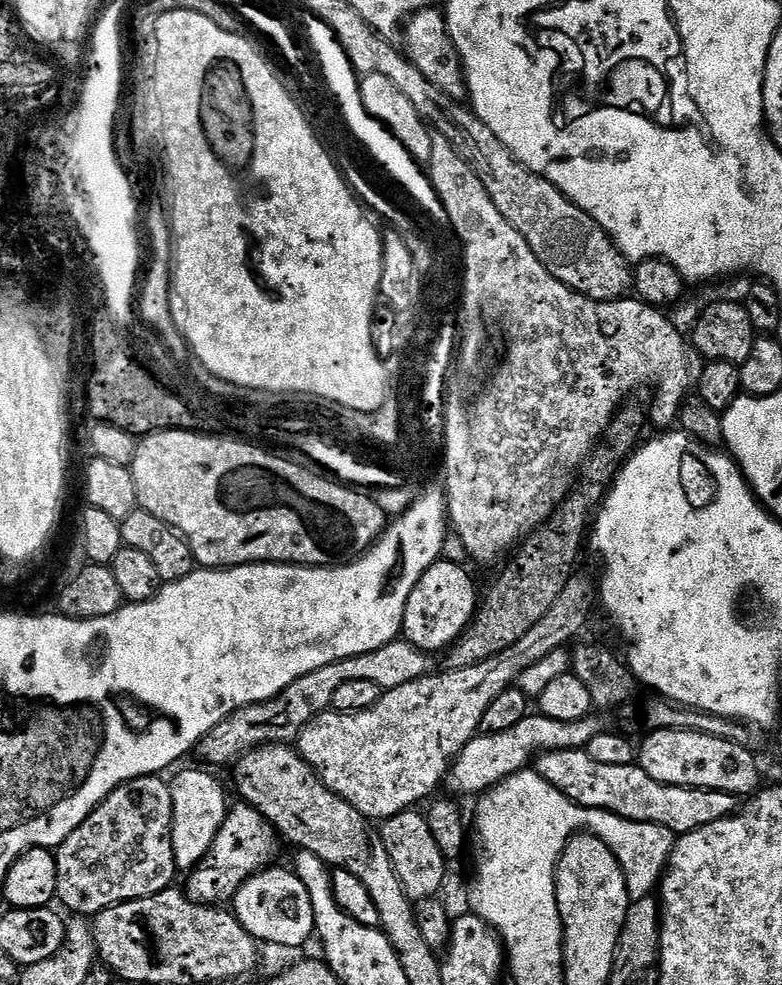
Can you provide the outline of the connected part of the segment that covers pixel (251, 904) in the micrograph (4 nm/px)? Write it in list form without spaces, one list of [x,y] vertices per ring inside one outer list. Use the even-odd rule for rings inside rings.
[[[276,867],[257,872],[242,885],[234,897],[234,915],[258,942],[303,946],[313,939],[316,932],[314,906],[311,904],[308,887],[296,877],[295,871],[283,872]]]

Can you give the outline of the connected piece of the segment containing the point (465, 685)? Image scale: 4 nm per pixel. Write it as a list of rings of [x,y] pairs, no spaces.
[[[580,574],[573,575],[554,606],[550,607],[544,618],[540,618],[528,634],[508,649],[496,656],[479,661],[477,665],[462,670],[433,671],[414,682],[406,682],[397,688],[389,688],[381,695],[380,701],[361,712],[321,712],[314,717],[298,737],[298,751],[310,767],[315,768],[326,787],[334,794],[349,800],[362,815],[373,822],[383,822],[397,816],[399,812],[409,811],[419,800],[427,801],[432,791],[440,784],[440,779],[449,775],[450,769],[460,751],[480,732],[482,714],[490,707],[490,702],[498,698],[519,681],[528,667],[542,662],[547,655],[560,649],[567,649],[568,643],[588,624],[588,611],[592,604],[588,595],[594,588]]]

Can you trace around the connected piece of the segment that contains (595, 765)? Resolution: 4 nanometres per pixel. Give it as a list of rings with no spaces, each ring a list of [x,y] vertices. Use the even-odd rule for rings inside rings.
[[[574,748],[543,753],[535,761],[534,770],[575,804],[611,812],[613,817],[633,820],[635,824],[657,824],[672,834],[693,832],[702,826],[710,826],[710,822],[731,816],[738,808],[737,797],[731,792],[659,784],[636,764],[606,766],[606,762],[594,762],[587,751]]]

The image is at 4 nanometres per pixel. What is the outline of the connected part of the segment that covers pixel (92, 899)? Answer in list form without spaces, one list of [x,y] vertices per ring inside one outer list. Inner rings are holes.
[[[159,775],[155,776],[139,776],[138,778],[134,778],[133,780],[128,780],[124,784],[119,784],[113,792],[111,792],[104,801],[100,803],[100,805],[95,808],[88,817],[86,817],[79,826],[74,829],[70,835],[68,835],[63,842],[60,843],[60,847],[55,849],[54,855],[56,857],[56,900],[59,903],[64,903],[66,907],[69,908],[70,911],[76,912],[72,914],[79,914],[84,918],[94,918],[98,915],[102,910],[106,910],[110,906],[114,906],[115,904],[121,904],[122,902],[126,902],[127,900],[137,900],[138,898],[146,898],[147,896],[153,896],[154,894],[158,894],[159,892],[164,892],[166,889],[173,887],[174,881],[172,879],[178,875],[178,869],[176,867],[176,859],[174,858],[174,850],[172,849],[172,790],[167,779],[161,778]]]

